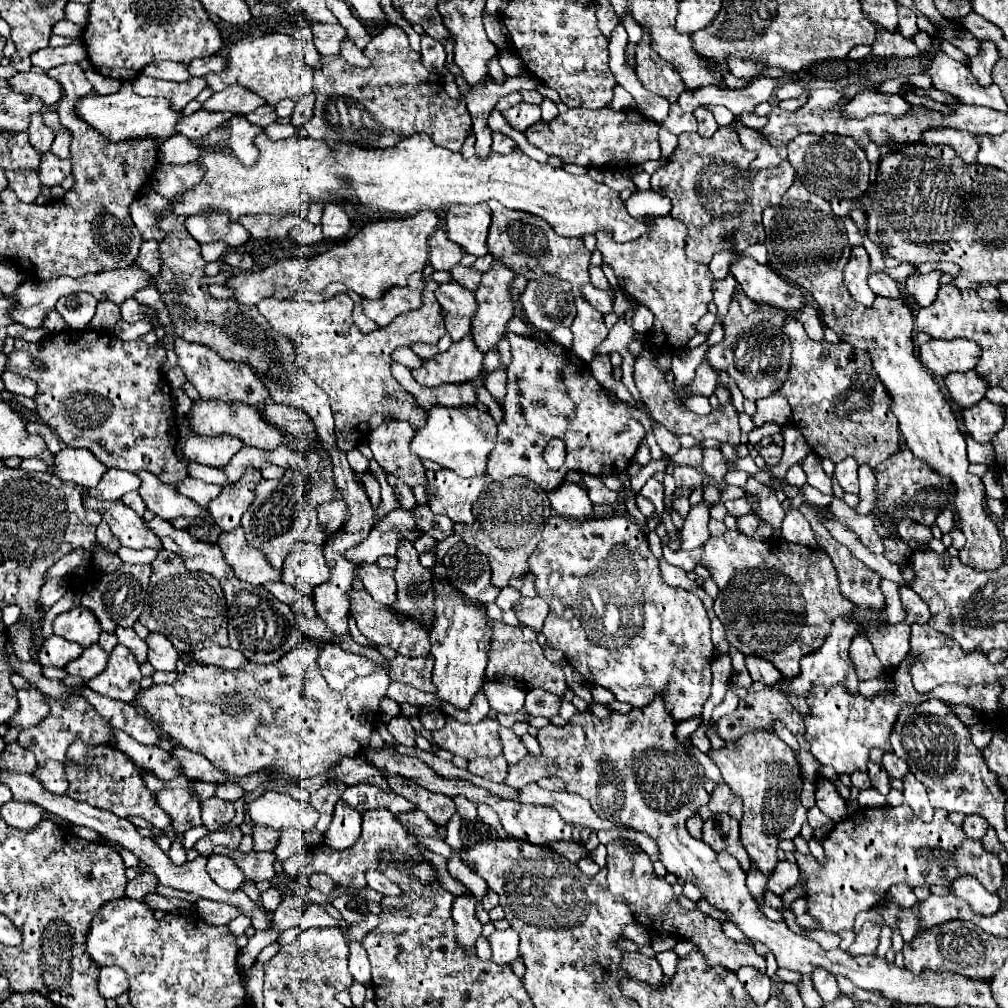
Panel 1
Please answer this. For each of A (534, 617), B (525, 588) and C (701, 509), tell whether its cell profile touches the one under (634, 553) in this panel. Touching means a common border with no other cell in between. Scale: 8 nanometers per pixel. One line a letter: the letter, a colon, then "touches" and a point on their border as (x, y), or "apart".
A: touches (548, 611)
B: touches (534, 582)
C: apart

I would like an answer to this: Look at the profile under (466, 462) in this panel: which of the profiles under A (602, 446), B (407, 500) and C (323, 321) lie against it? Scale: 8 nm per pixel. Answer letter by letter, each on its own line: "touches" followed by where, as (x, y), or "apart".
A: touches (492, 449)
B: apart
C: touches (424, 421)

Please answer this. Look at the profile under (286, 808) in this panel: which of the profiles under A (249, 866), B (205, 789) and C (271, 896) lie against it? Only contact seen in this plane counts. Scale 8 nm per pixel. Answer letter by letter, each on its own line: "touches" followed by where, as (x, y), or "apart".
A: apart
B: apart
C: apart

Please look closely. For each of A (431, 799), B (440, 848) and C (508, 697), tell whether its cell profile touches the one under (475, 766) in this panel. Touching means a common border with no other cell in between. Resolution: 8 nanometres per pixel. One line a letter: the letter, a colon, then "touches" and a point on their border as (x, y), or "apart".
A: apart
B: apart
C: apart

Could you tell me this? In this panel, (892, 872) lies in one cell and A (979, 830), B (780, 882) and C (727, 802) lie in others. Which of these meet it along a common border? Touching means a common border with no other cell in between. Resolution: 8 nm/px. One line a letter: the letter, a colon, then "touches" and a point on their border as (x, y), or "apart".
A: touches (968, 836)
B: touches (799, 871)
C: apart

